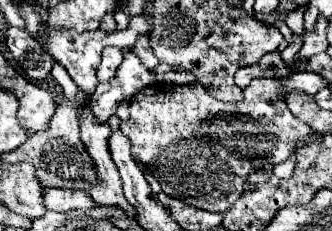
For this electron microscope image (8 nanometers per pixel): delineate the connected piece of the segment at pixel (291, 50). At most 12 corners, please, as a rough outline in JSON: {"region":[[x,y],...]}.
{"region":[[295,40],[281,52],[287,66],[293,66],[303,40]]}

